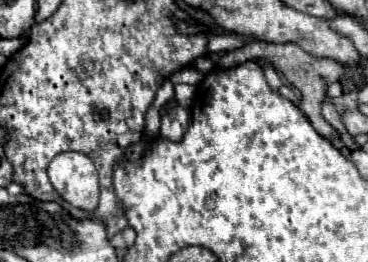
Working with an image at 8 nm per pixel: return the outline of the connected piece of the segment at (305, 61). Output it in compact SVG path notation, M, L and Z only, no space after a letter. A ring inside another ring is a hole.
M251 41L251 43L247 43L243 49L235 49L235 51L223 53L223 55L219 57L217 65L219 65L219 67L235 67L235 65L241 65L241 63L245 63L245 61L259 59L259 57L267 59L277 71L281 71L281 73L289 79L289 83L291 83L293 87L297 87L297 89L301 91L301 95L303 95L303 97L301 97L301 105L299 105L301 111L309 117L311 125L315 127L315 131L317 131L319 135L323 135L325 139L333 141L335 129L333 129L333 125L329 125L329 123L323 119L323 115L321 115L321 101L323 101L323 95L325 95L325 91L327 91L327 85L333 83L333 81L337 81L337 79L343 75L343 65L337 63L337 61L333 61L333 59L315 59L315 57L311 57L309 53L305 53L305 51L303 51L299 45L295 45L295 43L273 45L273 43L265 43L265 41Z

